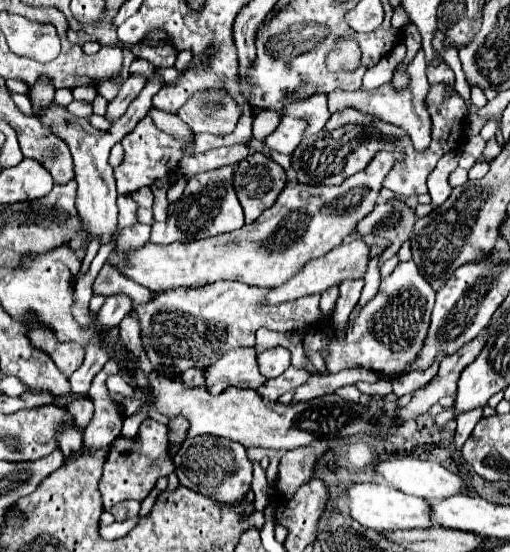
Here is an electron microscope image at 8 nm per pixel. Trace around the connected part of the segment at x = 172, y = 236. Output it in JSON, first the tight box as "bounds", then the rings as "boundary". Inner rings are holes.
{"bounds":[150,166,244,244],"boundary":[[[222,166],[216,170],[200,172],[188,180],[180,200],[172,202],[168,208],[168,220],[152,224],[150,242],[154,244],[172,244],[176,240],[200,240],[204,236],[216,236],[244,226],[242,206],[238,202],[234,184],[232,184],[234,166]]]}

